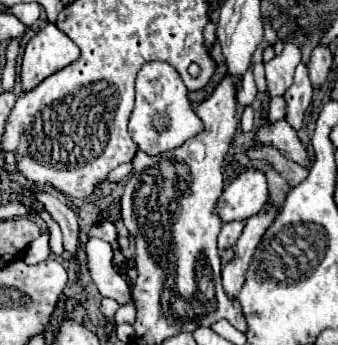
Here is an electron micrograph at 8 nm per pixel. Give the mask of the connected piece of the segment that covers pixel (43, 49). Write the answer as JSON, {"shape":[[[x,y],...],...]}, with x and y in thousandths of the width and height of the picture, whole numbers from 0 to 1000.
{"shape":[[[145,67],[133,84],[109,90],[109,101],[92,107],[68,148],[62,188],[68,264],[92,264],[133,223],[234,171],[234,154],[240,154],[234,136],[186,90],[175,90],[169,72]]]}

